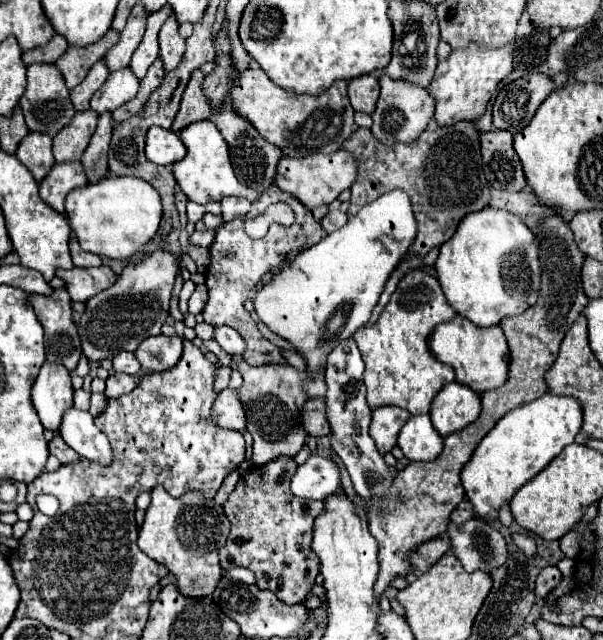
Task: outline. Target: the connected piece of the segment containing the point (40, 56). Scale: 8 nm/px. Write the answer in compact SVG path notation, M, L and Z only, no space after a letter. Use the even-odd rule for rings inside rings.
M54 34L54 38L46 44L46 46L38 46L38 48L32 48L32 50L26 50L22 54L22 60L26 62L26 66L34 64L34 62L56 62L68 48L68 42L64 36L60 34Z

